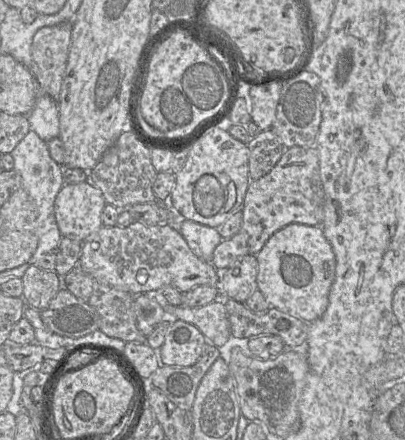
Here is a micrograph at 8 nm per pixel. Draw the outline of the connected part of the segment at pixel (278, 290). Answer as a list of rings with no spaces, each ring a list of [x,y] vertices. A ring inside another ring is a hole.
[[[289,224],[275,232],[256,257],[257,288],[271,307],[306,323],[324,314],[335,278],[336,257],[321,226]]]

